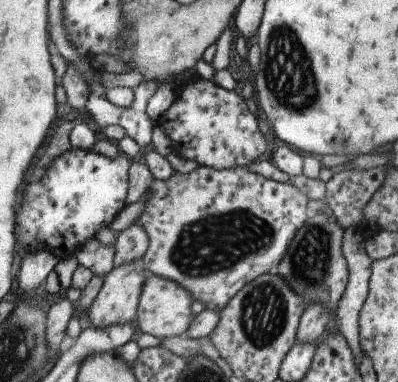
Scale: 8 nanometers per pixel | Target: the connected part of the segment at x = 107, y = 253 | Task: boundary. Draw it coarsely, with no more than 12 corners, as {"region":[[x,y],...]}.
{"region":[[96,237],[76,256],[106,279],[116,267],[117,243]]}

